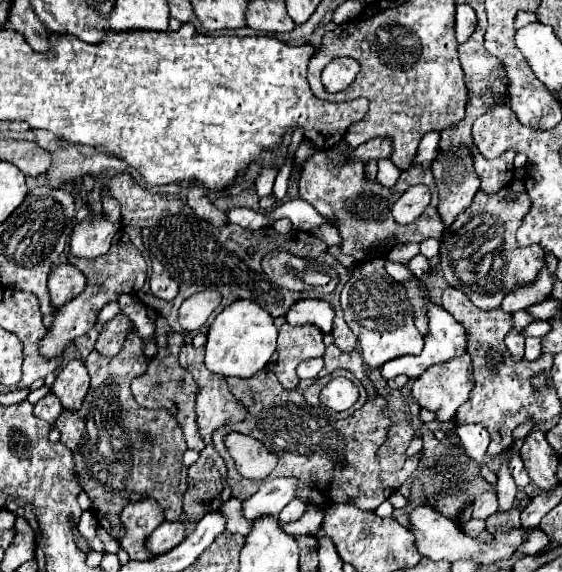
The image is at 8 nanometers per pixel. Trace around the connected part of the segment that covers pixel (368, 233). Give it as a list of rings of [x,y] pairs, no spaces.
[[[325,155],[311,157],[299,177],[299,197],[305,199],[307,203],[311,203],[319,211],[319,215],[329,219],[329,223],[339,225],[341,249],[345,255],[353,255],[357,261],[361,261],[361,259],[367,261],[367,259],[385,257],[395,245],[411,243],[411,241],[421,243],[429,237],[443,235],[445,227],[437,215],[437,189],[435,189],[431,169],[423,169],[423,167],[407,169],[401,173],[399,181],[409,181],[409,185],[423,183],[431,189],[431,203],[425,209],[423,217],[419,217],[417,221],[413,221],[409,225],[399,225],[391,215],[391,207],[399,199],[403,189],[399,185],[387,189],[381,183],[377,183],[377,179],[369,179],[365,175],[363,161],[347,161],[345,165],[335,167],[331,161],[325,159]]]

